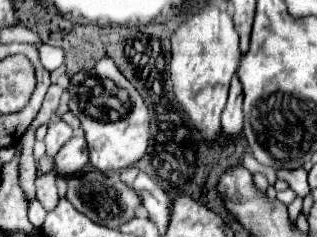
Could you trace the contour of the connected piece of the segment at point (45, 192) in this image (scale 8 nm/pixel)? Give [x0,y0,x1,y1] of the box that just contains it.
[36,174,58,210]

